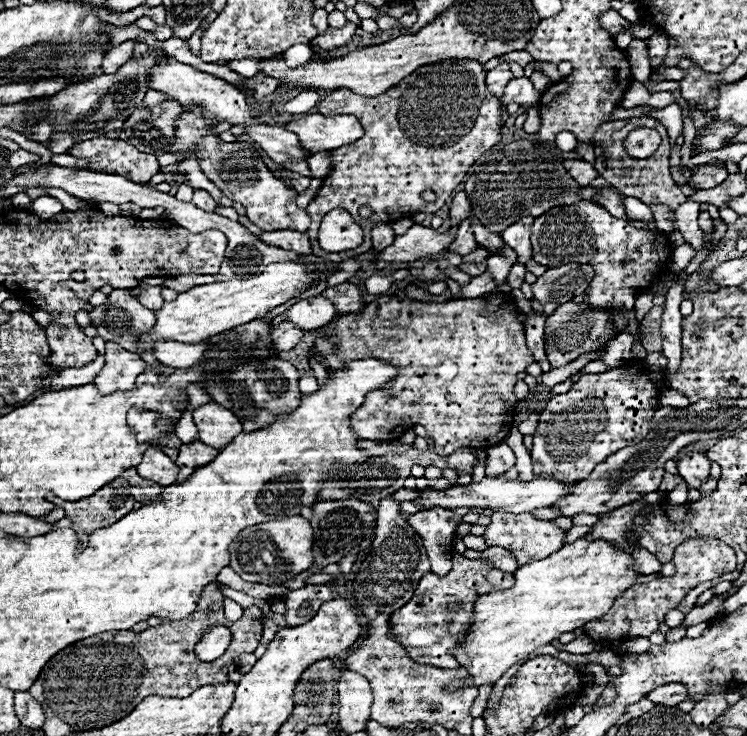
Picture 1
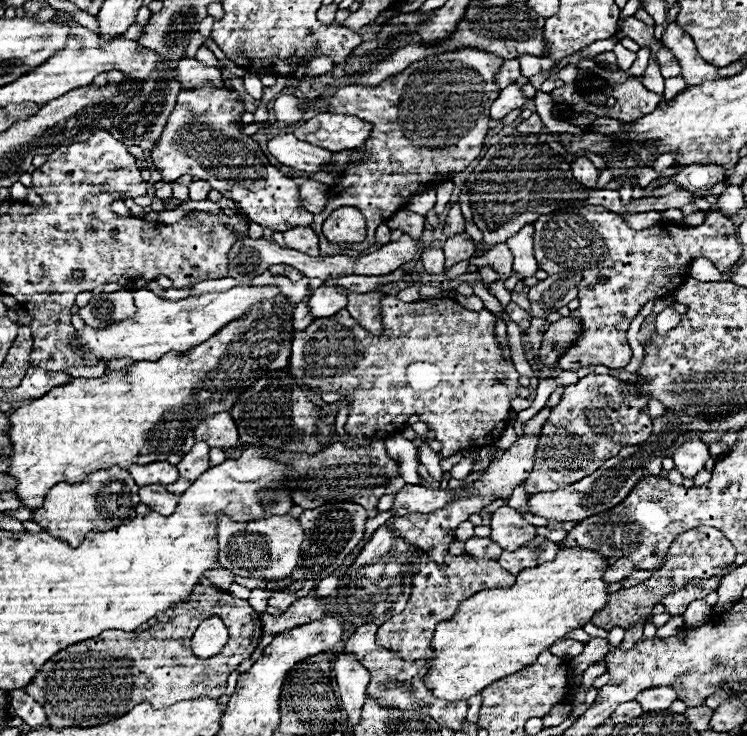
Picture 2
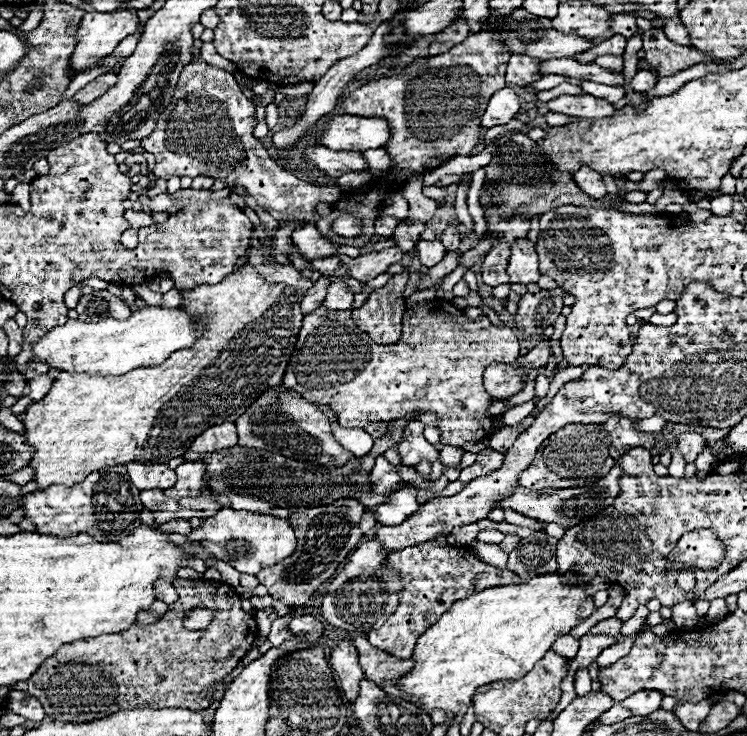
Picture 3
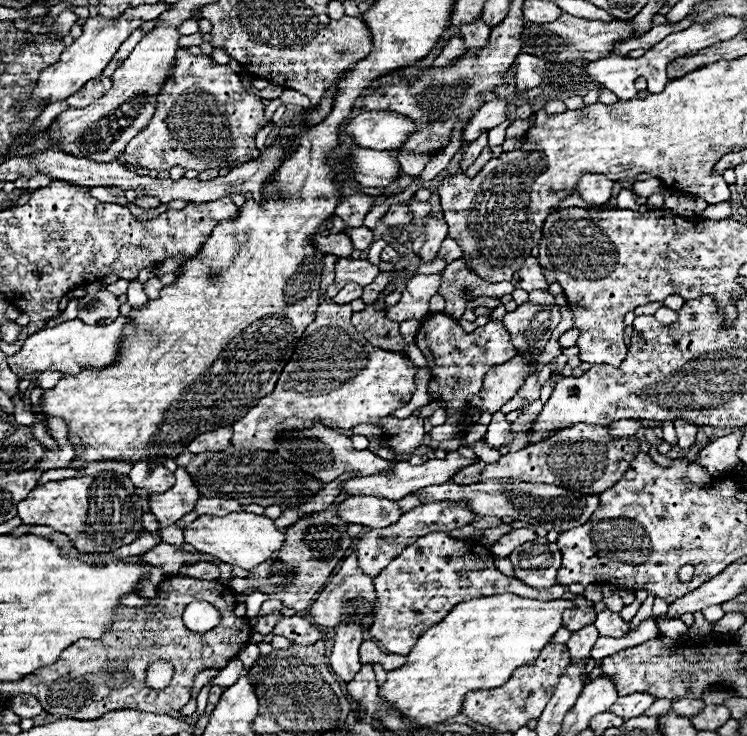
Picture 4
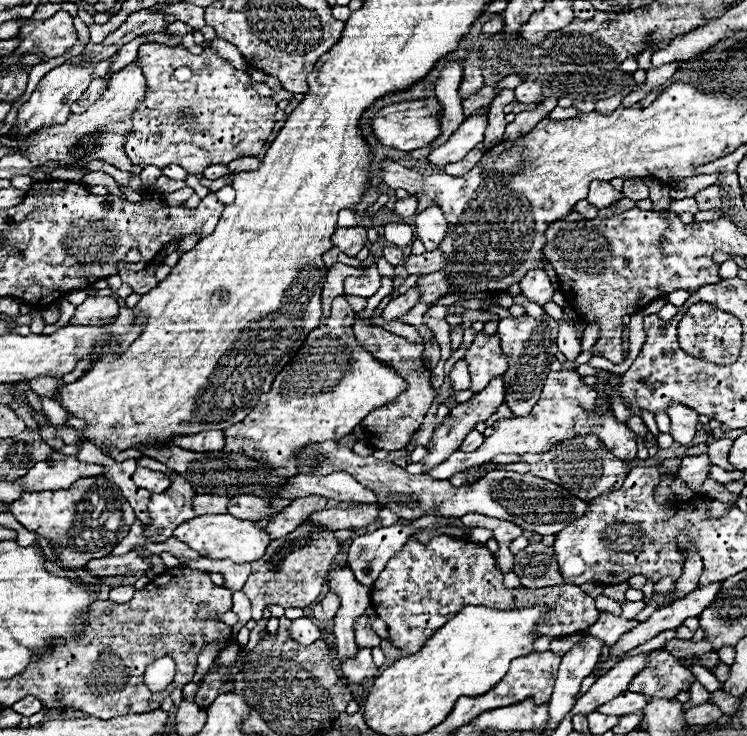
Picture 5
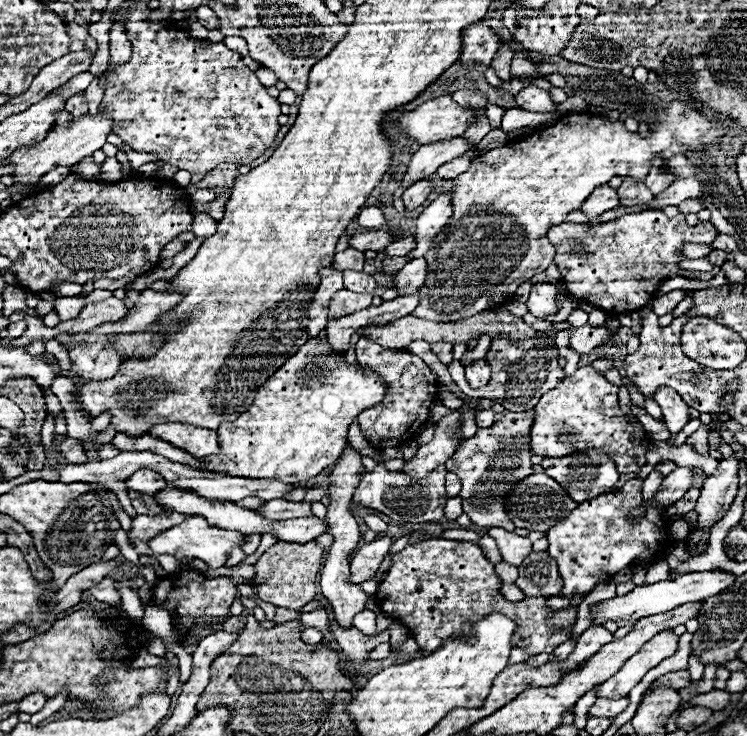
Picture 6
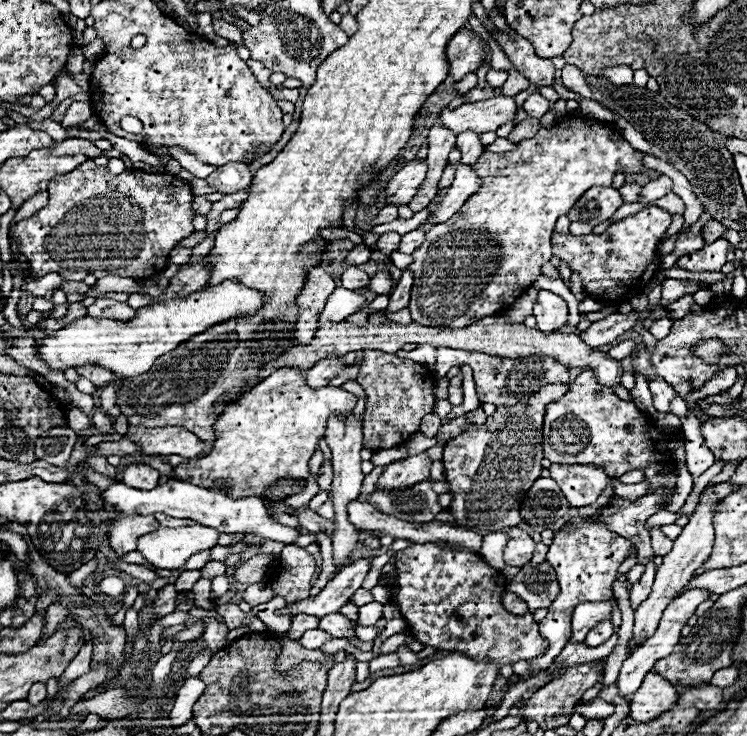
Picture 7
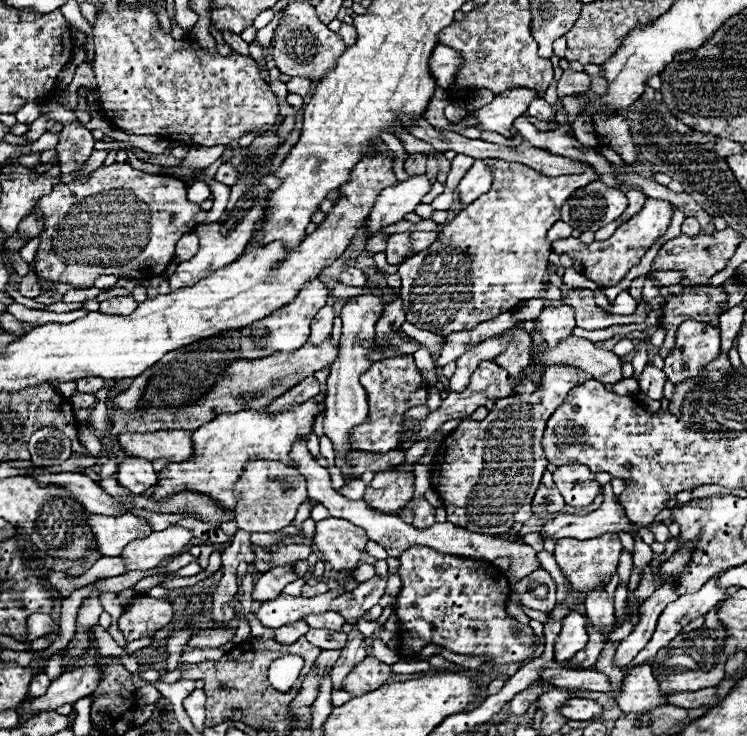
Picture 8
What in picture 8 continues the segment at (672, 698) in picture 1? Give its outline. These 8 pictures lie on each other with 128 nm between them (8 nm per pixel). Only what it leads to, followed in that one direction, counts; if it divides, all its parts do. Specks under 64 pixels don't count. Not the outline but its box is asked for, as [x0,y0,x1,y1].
[560,698,604,720]

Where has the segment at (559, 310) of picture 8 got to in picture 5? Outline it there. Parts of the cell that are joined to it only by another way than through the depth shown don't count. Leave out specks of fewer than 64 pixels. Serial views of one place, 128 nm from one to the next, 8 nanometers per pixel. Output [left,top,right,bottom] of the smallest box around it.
[520,268,554,304]

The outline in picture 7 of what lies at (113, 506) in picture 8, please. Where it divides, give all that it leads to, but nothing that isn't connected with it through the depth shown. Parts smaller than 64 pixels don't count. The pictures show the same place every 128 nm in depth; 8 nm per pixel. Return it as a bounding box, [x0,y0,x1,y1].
[102,478,302,544]

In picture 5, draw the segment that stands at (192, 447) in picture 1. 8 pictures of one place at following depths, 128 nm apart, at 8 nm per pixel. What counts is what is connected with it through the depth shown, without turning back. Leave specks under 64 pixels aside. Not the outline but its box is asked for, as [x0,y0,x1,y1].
[146,474,194,542]

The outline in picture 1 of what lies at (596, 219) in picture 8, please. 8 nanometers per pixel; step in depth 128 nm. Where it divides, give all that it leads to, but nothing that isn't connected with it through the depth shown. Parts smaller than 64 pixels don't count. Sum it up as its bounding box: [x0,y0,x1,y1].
[564,160,598,186]

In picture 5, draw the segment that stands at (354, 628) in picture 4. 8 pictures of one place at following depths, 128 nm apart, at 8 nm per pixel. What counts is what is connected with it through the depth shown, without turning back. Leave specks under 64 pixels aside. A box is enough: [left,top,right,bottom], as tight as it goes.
[328,566,370,662]

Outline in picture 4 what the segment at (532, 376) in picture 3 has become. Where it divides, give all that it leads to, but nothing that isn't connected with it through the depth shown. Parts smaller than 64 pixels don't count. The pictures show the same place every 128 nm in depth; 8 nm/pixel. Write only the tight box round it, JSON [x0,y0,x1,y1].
[484,412,510,450]

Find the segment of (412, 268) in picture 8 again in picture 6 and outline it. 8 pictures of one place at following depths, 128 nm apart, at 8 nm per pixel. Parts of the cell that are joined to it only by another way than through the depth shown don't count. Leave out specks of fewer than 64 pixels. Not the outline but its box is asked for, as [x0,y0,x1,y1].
[412,100,728,322]

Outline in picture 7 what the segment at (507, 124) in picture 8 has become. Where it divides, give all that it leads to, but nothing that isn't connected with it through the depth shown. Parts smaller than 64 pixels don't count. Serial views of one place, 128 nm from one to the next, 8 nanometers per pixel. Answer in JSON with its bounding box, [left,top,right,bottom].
[440,96,516,134]

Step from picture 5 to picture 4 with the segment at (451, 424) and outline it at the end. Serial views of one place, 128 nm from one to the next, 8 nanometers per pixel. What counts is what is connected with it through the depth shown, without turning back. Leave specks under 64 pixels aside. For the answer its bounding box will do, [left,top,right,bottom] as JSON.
[480,356,532,412]

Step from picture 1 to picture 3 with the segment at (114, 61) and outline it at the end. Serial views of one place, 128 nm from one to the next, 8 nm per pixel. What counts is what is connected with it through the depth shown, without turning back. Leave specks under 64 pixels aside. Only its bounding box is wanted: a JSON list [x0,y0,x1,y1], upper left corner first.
[74,72,118,104]

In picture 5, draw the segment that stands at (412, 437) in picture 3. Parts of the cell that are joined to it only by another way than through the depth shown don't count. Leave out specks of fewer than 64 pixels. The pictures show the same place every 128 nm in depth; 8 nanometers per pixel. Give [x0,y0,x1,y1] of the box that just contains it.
[354,318,434,450]

